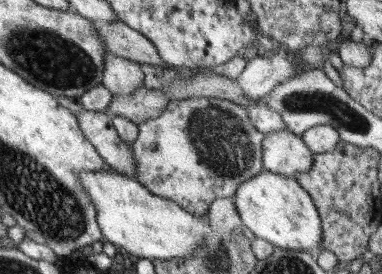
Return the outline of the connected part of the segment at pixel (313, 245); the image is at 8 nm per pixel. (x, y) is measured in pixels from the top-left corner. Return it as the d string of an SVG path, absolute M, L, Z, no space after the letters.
M263 170L255 178L243 182L231 198L235 198L235 210L245 224L245 230L249 228L255 238L261 238L275 248L303 250L313 256L319 254L323 240L321 218L311 196L297 184L295 178Z

